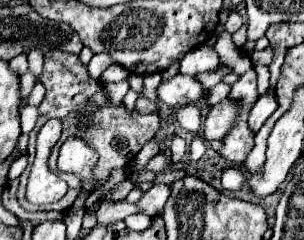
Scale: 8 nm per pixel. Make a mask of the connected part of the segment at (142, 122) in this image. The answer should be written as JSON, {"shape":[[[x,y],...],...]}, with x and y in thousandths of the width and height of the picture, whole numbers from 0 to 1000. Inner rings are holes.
{"shape":[[[164,208],[145,229],[145,300],[138,300],[138,325],[132,342],[145,350],[151,367],[151,400],[145,417],[132,425],[125,458],[132,458],[132,500],[118,508],[118,533],[99,550],[99,600],[92,600],[92,700],[72,717],[66,733],[66,783],[59,783],[59,842],[72,867],[112,883],[112,875],[191,875],[191,883],[211,883],[204,867],[230,867],[237,842],[250,833],[257,800],[263,800],[263,750],[250,733],[230,733],[230,725],[197,725],[184,708],[184,650],[191,650],[191,617],[204,608],[204,592],[224,575],[224,567],[263,567],[270,583],[283,583],[289,600],[303,600],[316,625],[322,625],[322,683],[316,683],[316,742],[329,750],[329,767],[362,733],[362,717],[375,700],[395,700],[408,683],[421,683],[461,625],[467,608],[500,583],[507,550],[520,542],[520,483],[513,475],[454,475],[447,458],[434,475],[414,467],[408,442],[355,442],[355,425],[342,425],[342,392],[329,392],[329,358],[316,333],[296,333],[289,325],[289,300],[283,300],[283,275],[270,275],[257,258],[257,233],[250,225],[211,217],[204,208]],[[158,492],[191,492],[204,508],[204,567],[197,583],[184,592],[164,658],[158,658],[158,700],[197,733],[217,767],[224,767],[224,800],[217,800],[217,825],[164,850],[164,858],[105,858],[92,833],[86,833],[86,758],[92,758],[92,717],[99,717],[99,692],[112,675],[112,633],[118,633],[118,558],[132,550],[132,533],[145,525],[145,508]]]}

